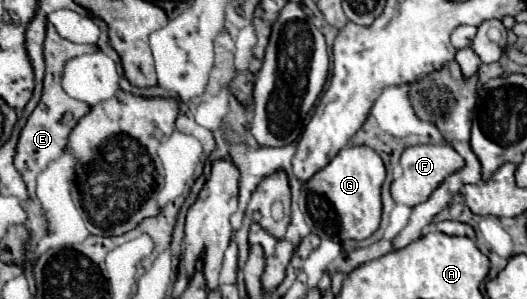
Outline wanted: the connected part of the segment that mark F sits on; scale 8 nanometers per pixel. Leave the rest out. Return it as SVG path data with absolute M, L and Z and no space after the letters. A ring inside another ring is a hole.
M426 144L426 146L412 146L406 148L402 158L400 158L400 166L402 166L402 176L398 180L392 182L392 198L396 204L404 204L404 206L416 206L422 204L430 198L430 194L442 184L444 178L448 178L452 172L458 172L460 168L464 168L464 158L450 146L450 144Z

